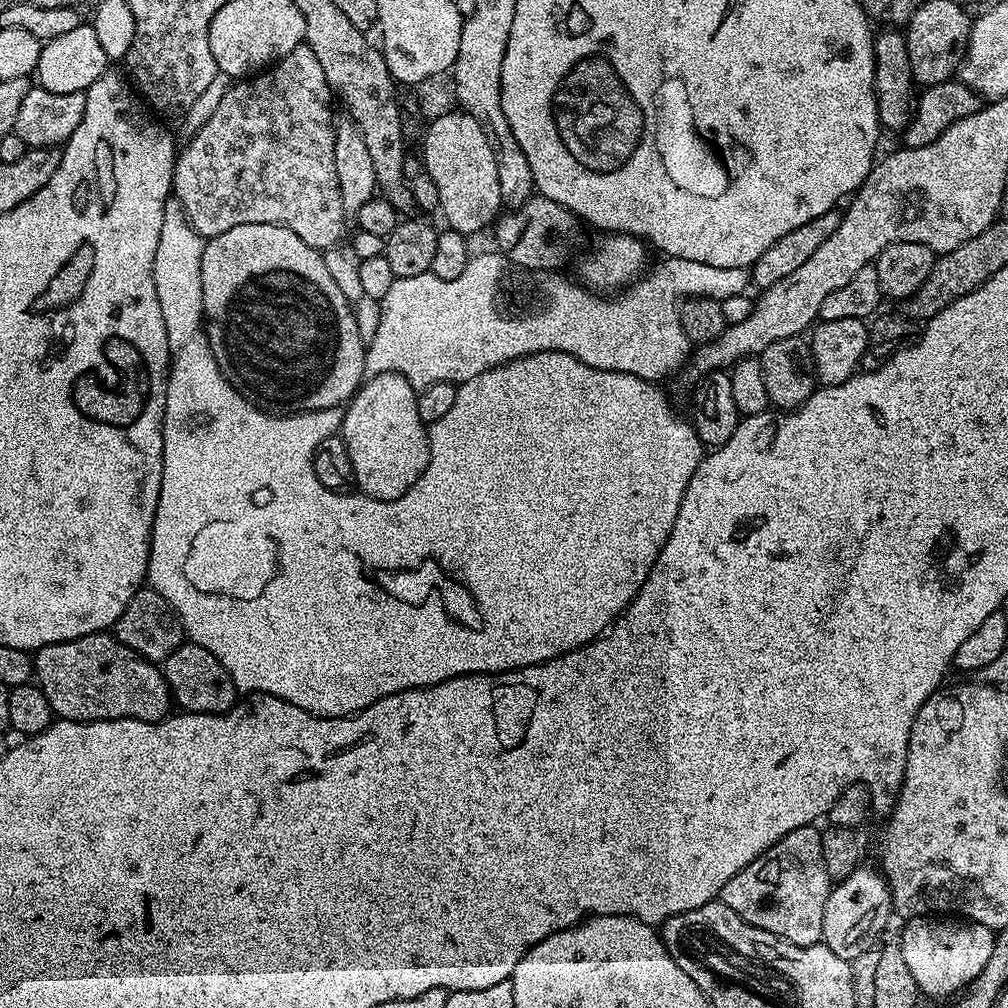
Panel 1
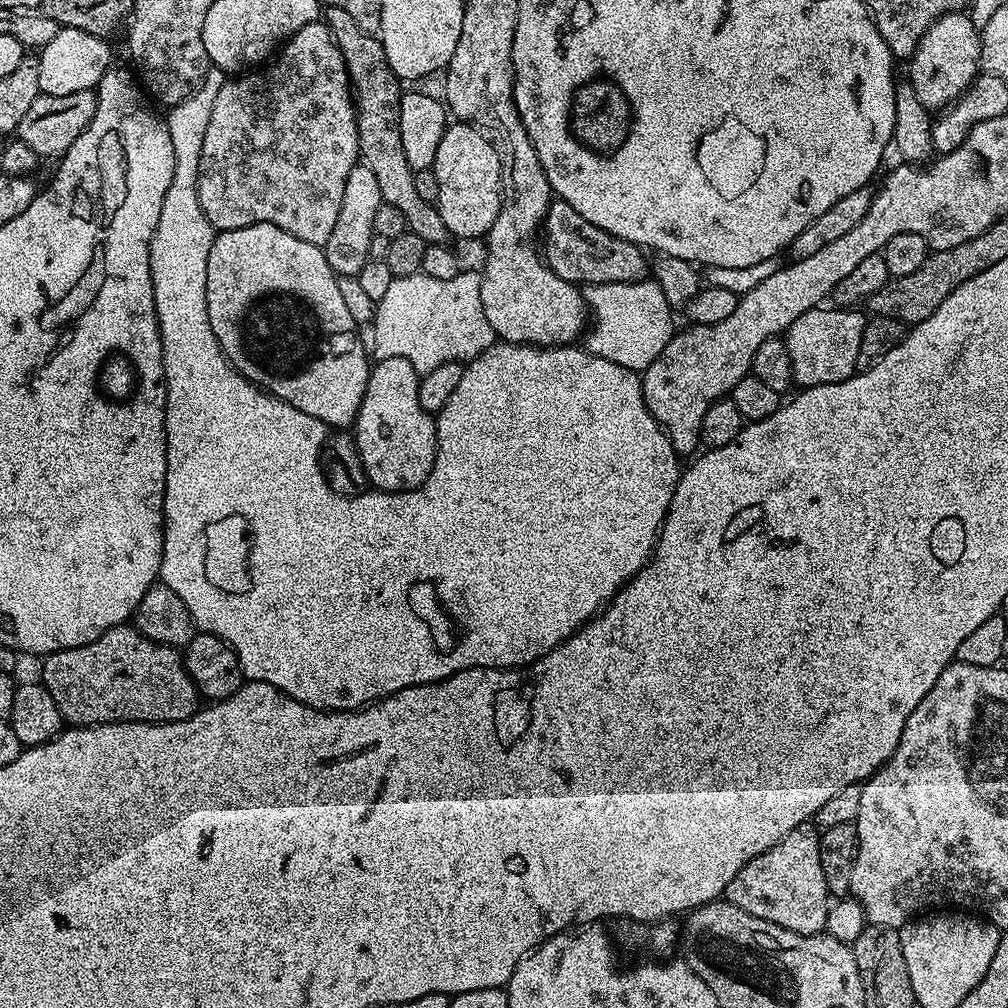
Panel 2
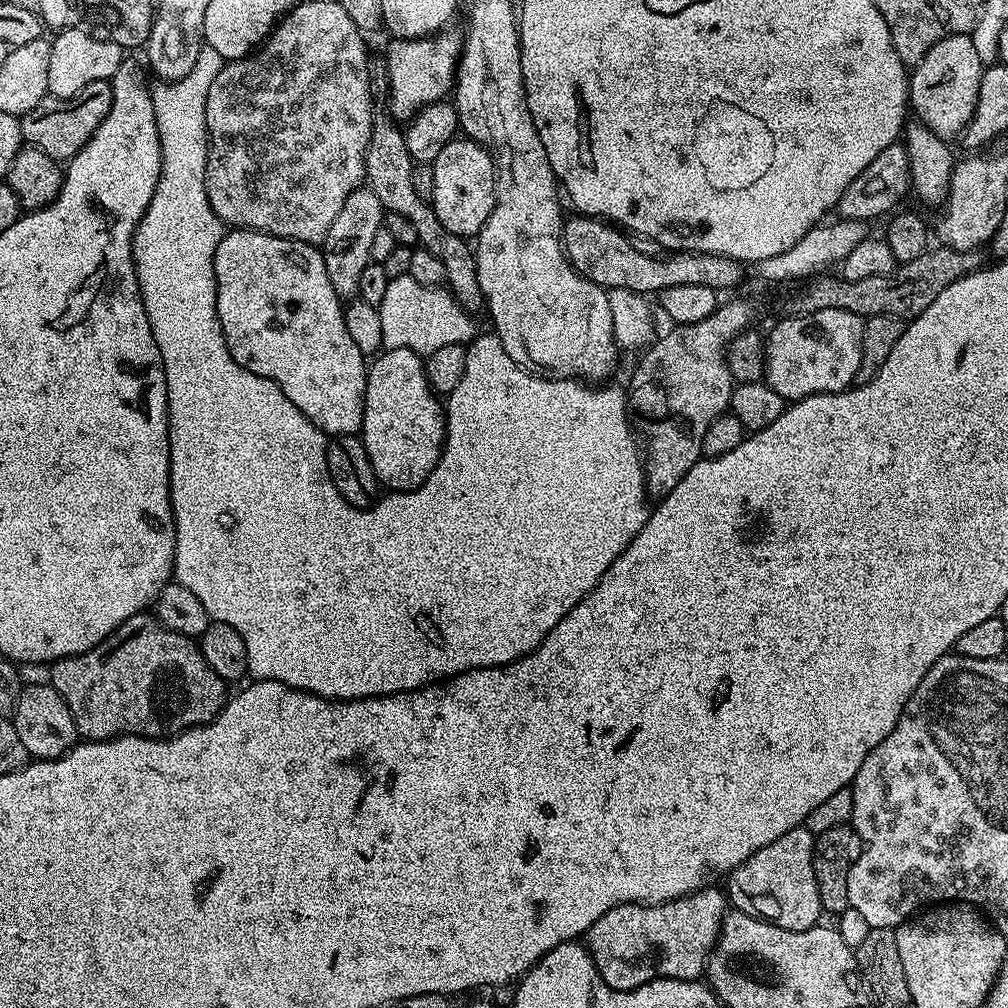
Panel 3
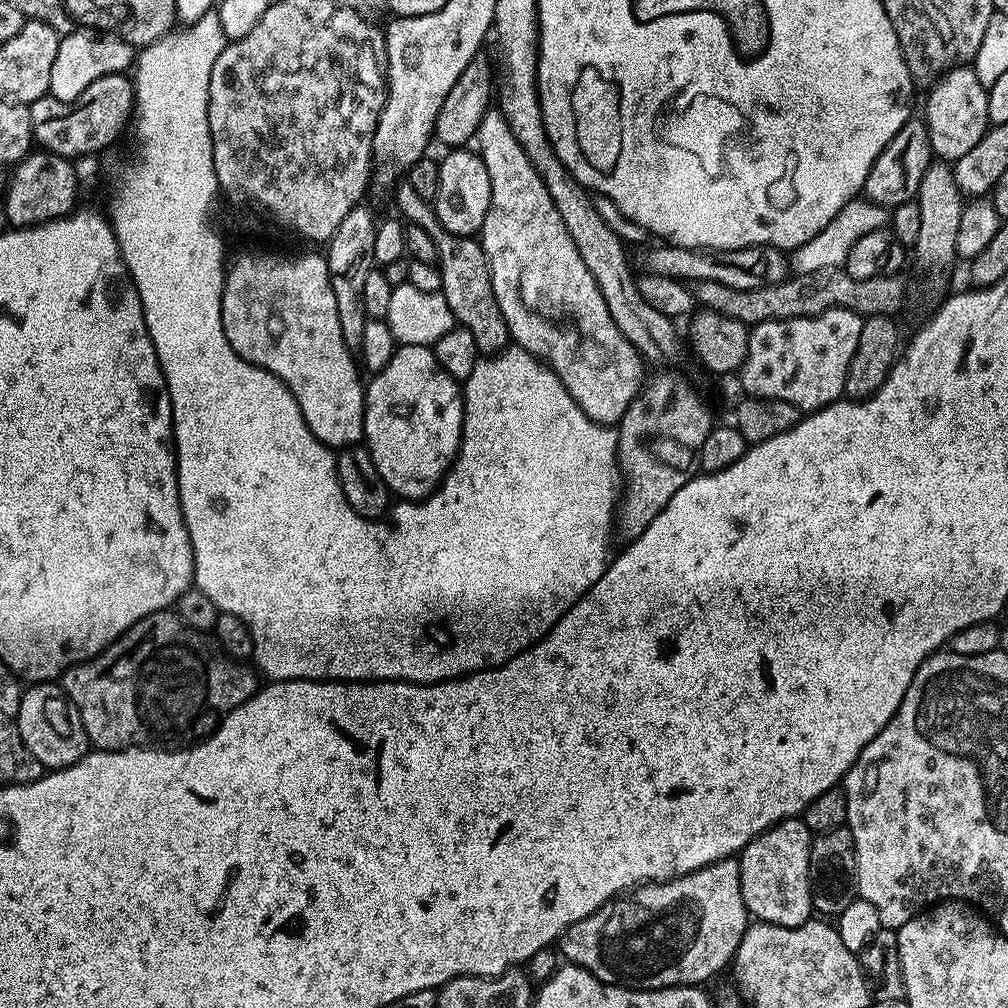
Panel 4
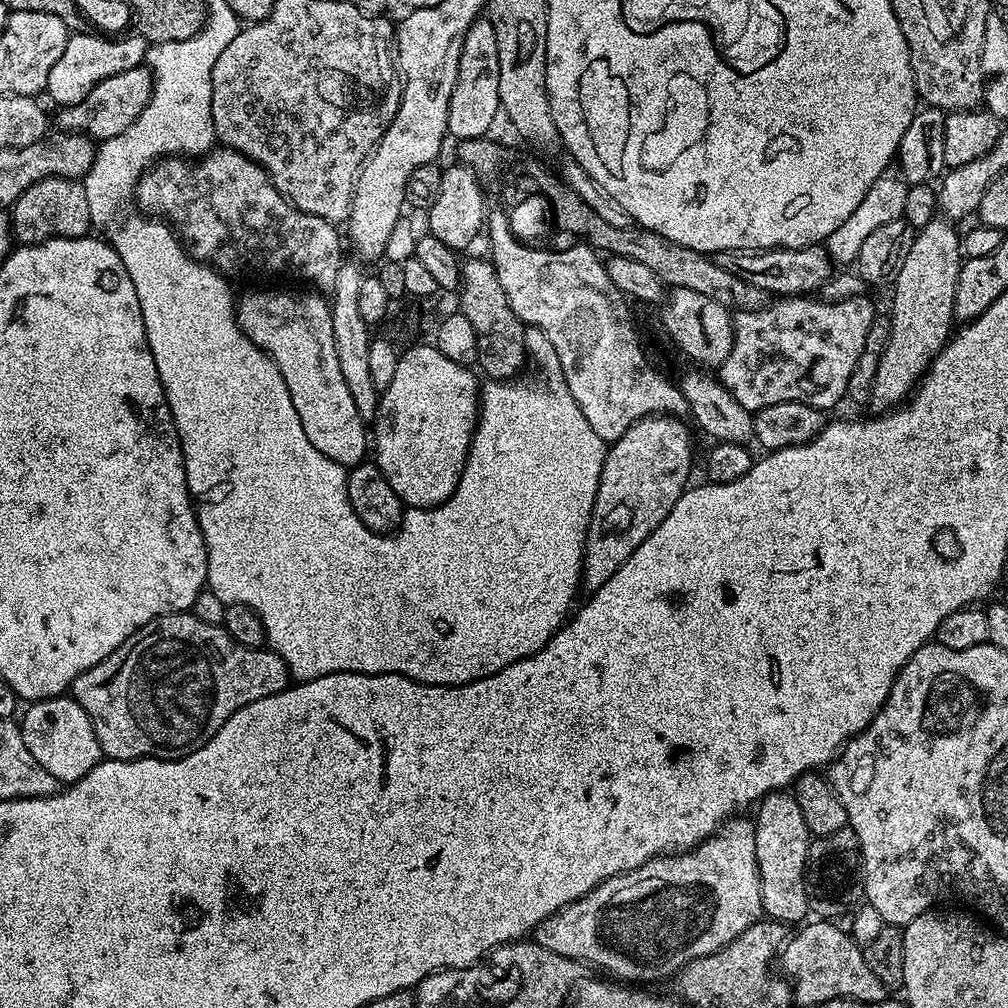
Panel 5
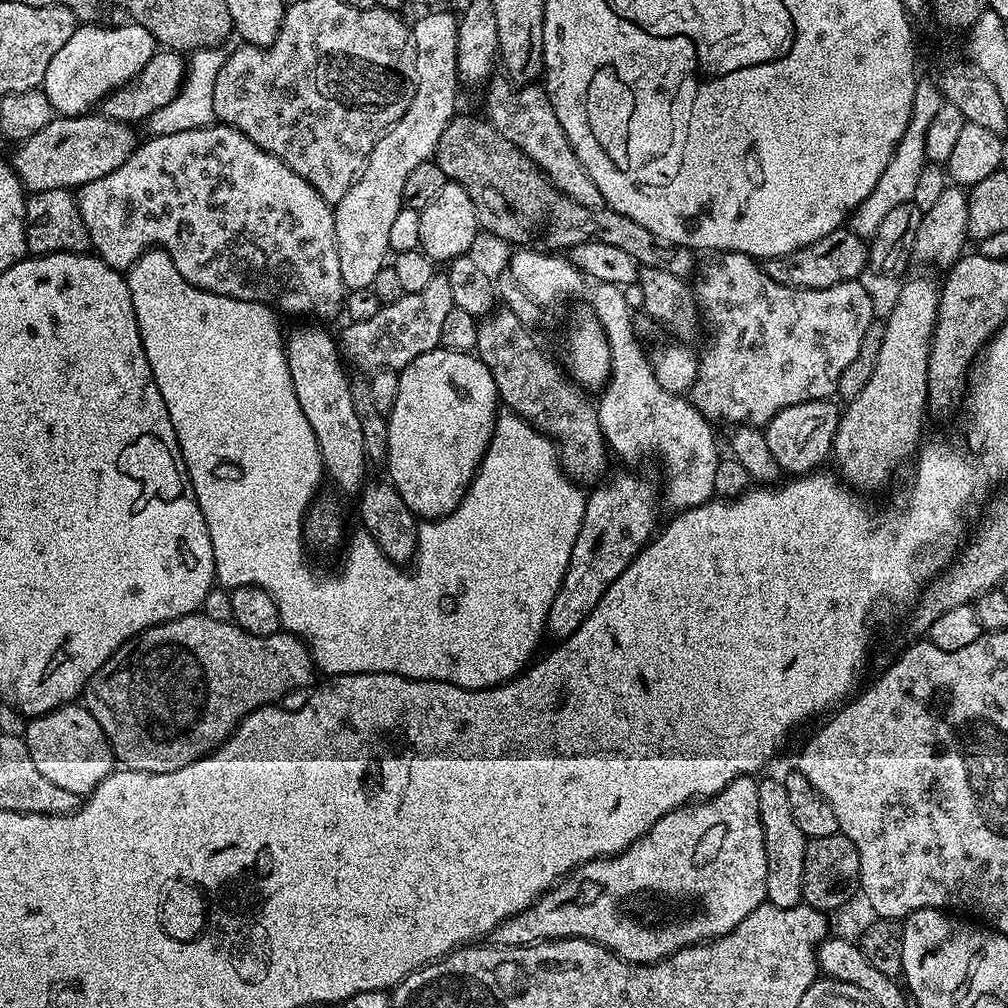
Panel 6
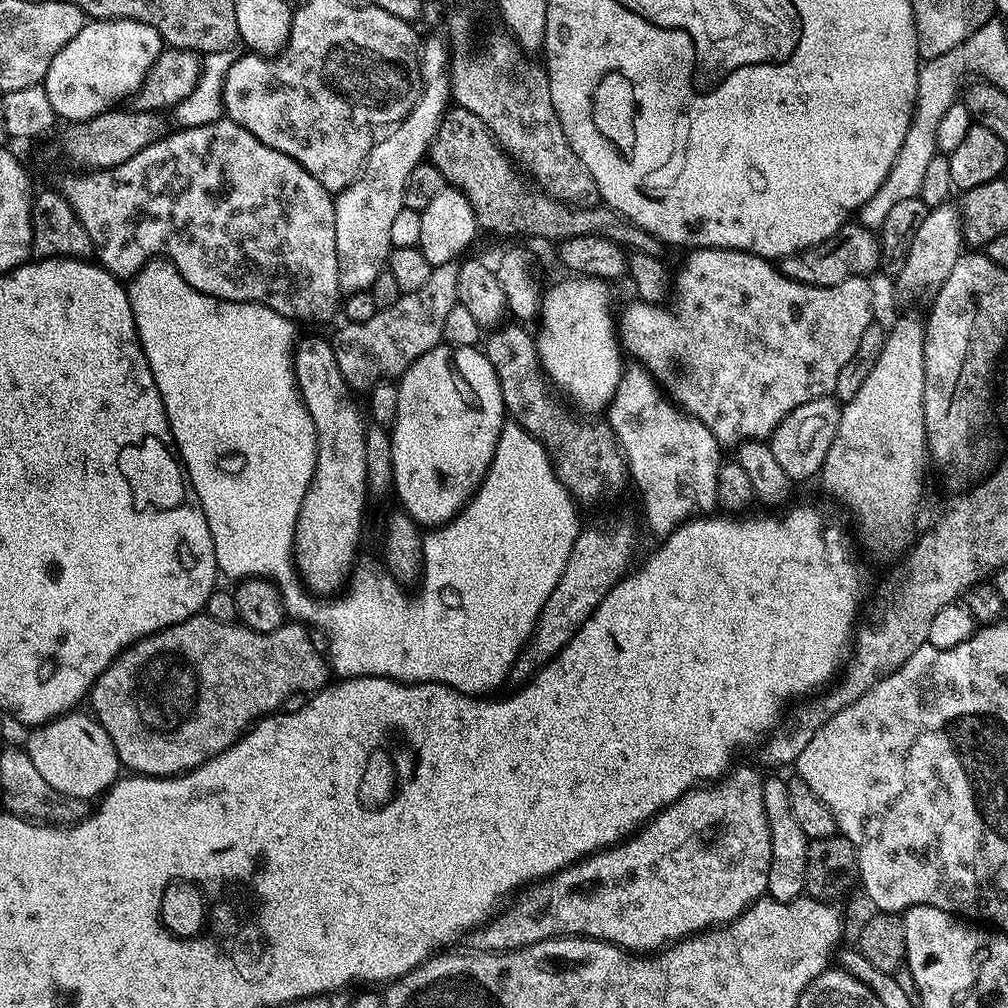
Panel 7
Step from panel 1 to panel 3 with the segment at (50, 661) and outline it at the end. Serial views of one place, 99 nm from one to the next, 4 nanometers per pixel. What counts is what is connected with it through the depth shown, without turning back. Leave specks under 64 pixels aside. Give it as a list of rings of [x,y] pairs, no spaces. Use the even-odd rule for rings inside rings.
[[[141,614],[132,616],[122,626],[118,626],[112,632],[111,636],[104,641],[103,644],[94,646],[89,652],[83,652],[81,656],[67,656],[61,660],[55,661],[51,665],[52,677],[50,683],[52,687],[58,690],[58,694],[62,694],[62,698],[66,702],[66,706],[70,706],[70,714],[76,723],[76,731],[85,741],[89,740],[113,740],[116,736],[145,736],[151,740],[163,740],[178,735],[180,732],[186,732],[189,728],[199,728],[212,721],[224,709],[226,701],[229,699],[229,685],[221,676],[214,674],[214,670],[210,670],[210,666],[206,662],[206,658],[202,658],[200,653],[200,645],[193,637],[183,636],[169,628],[163,628],[160,621],[152,614]]]

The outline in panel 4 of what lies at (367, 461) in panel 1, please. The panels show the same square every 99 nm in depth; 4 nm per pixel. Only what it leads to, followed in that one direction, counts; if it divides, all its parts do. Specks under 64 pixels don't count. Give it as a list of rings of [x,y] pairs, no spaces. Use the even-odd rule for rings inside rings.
[[[401,344],[380,372],[367,381],[364,389],[364,438],[368,453],[378,466],[378,474],[386,482],[389,493],[396,492],[401,501],[419,502],[440,487],[440,482],[456,453],[460,450],[460,435],[464,421],[464,394],[461,385],[442,366],[438,366],[435,351],[427,344]]]

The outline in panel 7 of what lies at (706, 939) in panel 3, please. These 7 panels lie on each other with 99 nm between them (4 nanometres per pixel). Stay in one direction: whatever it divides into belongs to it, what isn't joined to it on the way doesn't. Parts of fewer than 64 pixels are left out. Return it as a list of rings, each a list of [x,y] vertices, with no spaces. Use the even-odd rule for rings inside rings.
[[[733,767],[727,774],[707,786],[697,786],[683,792],[673,804],[669,804],[661,812],[656,813],[648,821],[647,825],[641,827],[638,834],[633,835],[631,838],[625,839],[607,850],[601,850],[589,855],[575,864],[569,864],[568,867],[560,869],[551,878],[541,879],[539,882],[525,887],[519,893],[521,896],[501,916],[493,915],[475,933],[475,935],[477,934],[476,940],[480,943],[477,945],[485,952],[511,952],[513,948],[525,948],[543,940],[554,940],[565,936],[583,936],[590,940],[607,940],[610,944],[616,944],[620,948],[626,948],[628,951],[637,954],[652,954],[677,940],[683,940],[685,936],[690,936],[733,920],[749,904],[761,899],[767,893],[770,858],[772,857],[766,806],[762,806],[764,780],[752,768],[735,768]]]

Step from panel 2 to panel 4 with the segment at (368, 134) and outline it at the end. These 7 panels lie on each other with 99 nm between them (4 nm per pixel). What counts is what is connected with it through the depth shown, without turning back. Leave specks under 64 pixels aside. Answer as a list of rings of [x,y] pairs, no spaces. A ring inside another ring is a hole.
[[[406,182],[397,183],[394,191],[396,191],[396,208],[401,212],[399,215],[408,224],[422,226],[422,230],[426,230],[434,242],[436,260],[442,274],[442,286],[439,292],[446,298],[446,306],[450,306],[457,325],[474,334],[477,353],[489,357],[504,351],[510,344],[506,318],[502,318],[498,298],[494,298],[490,266],[479,239],[476,236],[450,234],[450,230],[446,230],[438,222],[436,208],[429,201],[418,198],[418,194]]]

